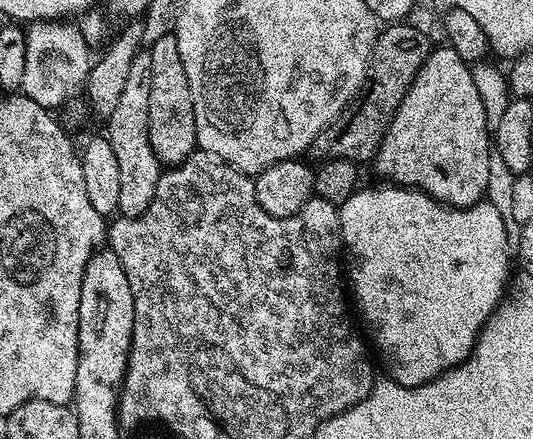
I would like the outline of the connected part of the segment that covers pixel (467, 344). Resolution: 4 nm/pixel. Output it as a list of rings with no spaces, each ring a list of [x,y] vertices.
[[[379,184],[383,186],[371,186],[366,190],[366,188],[360,188],[356,190],[353,196],[349,196],[349,200],[345,200],[343,205],[339,207],[339,219],[341,220],[341,236],[343,237],[343,248],[346,254],[346,257],[349,259],[351,257],[351,274],[349,270],[349,282],[355,285],[355,298],[359,301],[359,310],[363,313],[363,318],[367,321],[367,326],[371,329],[371,338],[370,341],[373,343],[375,341],[375,346],[379,349],[379,354],[381,357],[387,361],[387,366],[391,369],[390,377],[394,381],[399,382],[403,386],[420,386],[426,382],[432,382],[433,379],[441,377],[447,370],[452,370],[454,366],[459,366],[463,363],[471,354],[472,348],[475,346],[475,341],[479,338],[479,333],[482,330],[482,326],[485,325],[488,318],[494,314],[495,309],[499,307],[500,302],[503,301],[505,295],[509,290],[509,279],[512,277],[511,274],[511,256],[513,260],[512,251],[509,249],[509,243],[507,240],[506,234],[506,222],[503,219],[501,212],[493,206],[488,200],[477,203],[476,206],[460,206],[458,208],[453,206],[444,206],[443,203],[436,200],[436,198],[430,198],[428,194],[424,194],[422,190],[413,190],[406,186],[397,186],[394,184]]]

